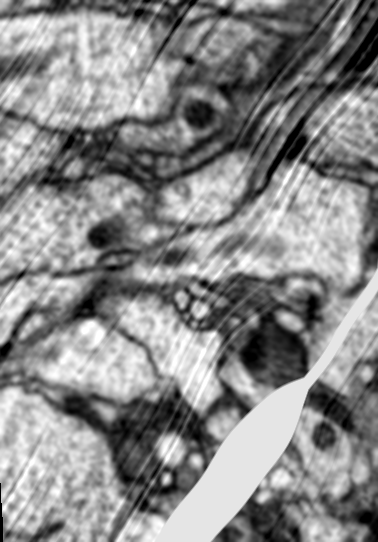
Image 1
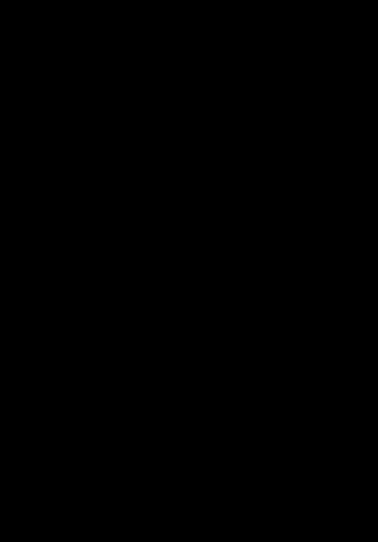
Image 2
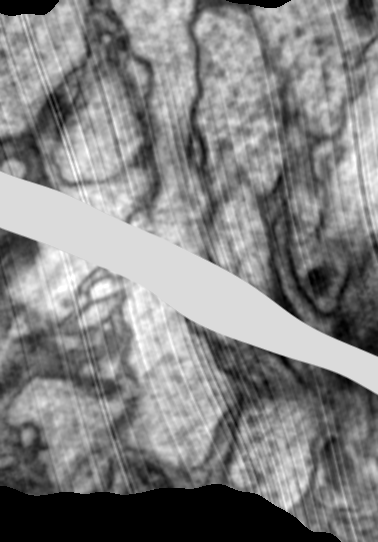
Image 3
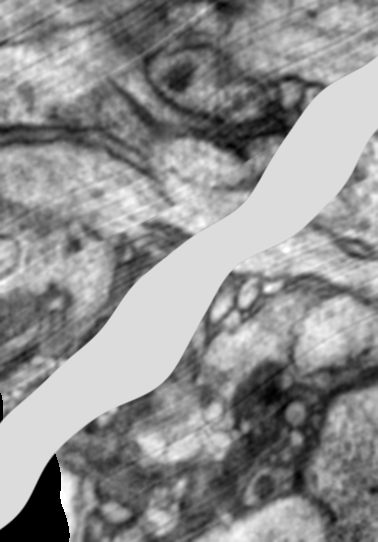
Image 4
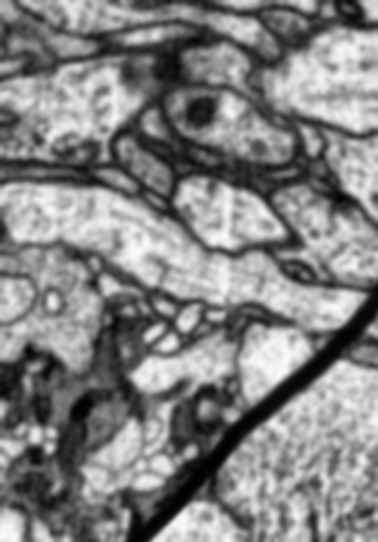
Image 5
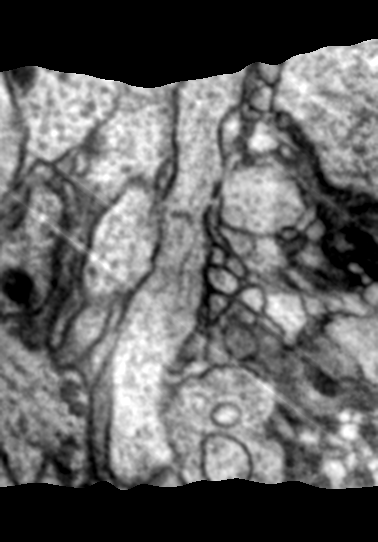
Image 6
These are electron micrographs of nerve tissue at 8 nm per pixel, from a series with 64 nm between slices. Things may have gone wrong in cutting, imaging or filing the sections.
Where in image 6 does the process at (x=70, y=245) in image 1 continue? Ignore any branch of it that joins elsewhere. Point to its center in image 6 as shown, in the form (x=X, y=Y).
(x=139, y=137)

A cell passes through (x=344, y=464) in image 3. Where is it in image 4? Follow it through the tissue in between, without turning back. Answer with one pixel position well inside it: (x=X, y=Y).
(x=18, y=13)

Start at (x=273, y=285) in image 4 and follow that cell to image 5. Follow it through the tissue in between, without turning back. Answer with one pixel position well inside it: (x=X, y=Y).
(x=214, y=316)

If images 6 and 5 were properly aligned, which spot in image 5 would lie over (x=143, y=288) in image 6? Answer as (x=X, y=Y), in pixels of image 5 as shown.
(x=190, y=237)

